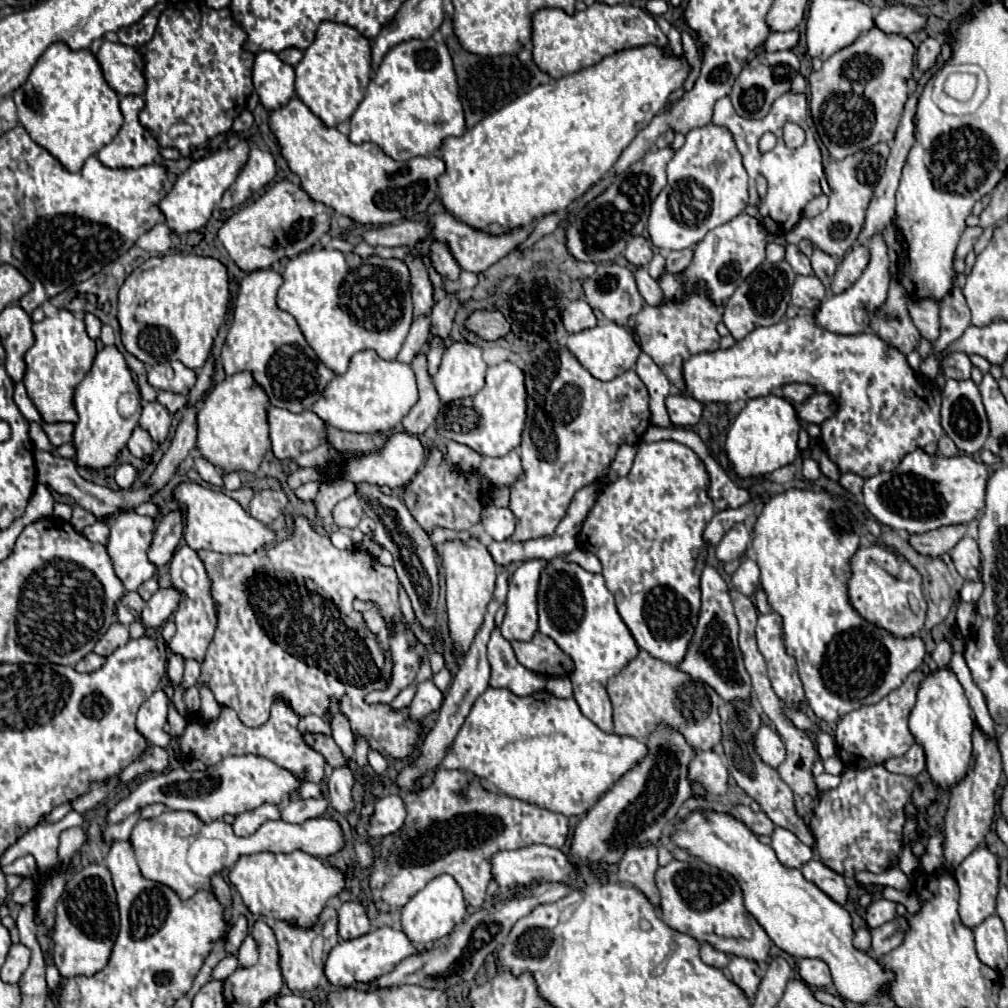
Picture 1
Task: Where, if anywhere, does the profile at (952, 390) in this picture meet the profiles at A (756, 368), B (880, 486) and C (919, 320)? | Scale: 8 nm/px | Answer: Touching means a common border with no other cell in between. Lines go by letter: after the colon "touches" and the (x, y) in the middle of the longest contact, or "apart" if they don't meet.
A: touches (939, 413)
B: touches (967, 453)
C: apart

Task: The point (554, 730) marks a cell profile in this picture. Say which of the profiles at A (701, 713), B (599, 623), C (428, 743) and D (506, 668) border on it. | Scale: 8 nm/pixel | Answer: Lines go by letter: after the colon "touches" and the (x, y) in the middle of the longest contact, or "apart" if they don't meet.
A: touches (628, 735)
B: touches (590, 719)
C: touches (461, 725)
D: touches (515, 693)

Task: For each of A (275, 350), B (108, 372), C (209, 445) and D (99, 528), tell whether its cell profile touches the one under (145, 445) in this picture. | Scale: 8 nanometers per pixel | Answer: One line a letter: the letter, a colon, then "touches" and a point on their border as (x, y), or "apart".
A: apart
B: touches (130, 435)
C: apart
D: apart

